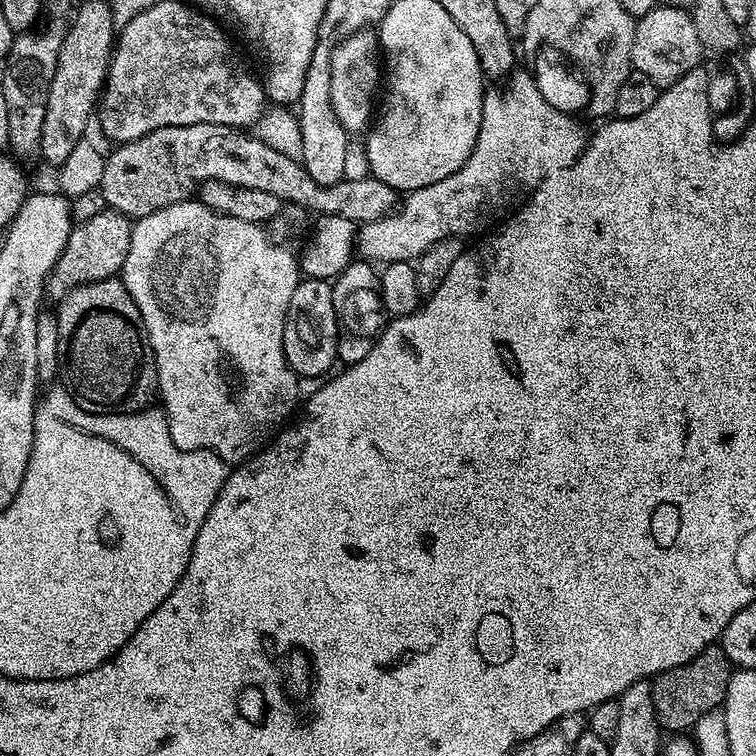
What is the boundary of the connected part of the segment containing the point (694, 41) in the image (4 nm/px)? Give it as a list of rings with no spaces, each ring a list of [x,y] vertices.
[[[658,6],[636,20],[632,67],[646,74],[661,90],[670,87],[678,78],[701,63],[702,49],[698,42],[698,30],[694,30],[692,13],[687,8]]]

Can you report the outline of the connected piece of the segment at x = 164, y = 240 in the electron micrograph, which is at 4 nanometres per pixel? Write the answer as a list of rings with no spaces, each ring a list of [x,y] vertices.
[[[199,199],[180,200],[162,210],[154,210],[154,214],[139,217],[133,223],[130,250],[126,254],[126,262],[122,269],[122,279],[126,290],[130,294],[130,298],[134,298],[134,302],[142,314],[144,329],[148,331],[148,341],[156,359],[158,396],[161,401],[164,399],[162,408],[168,417],[168,429],[174,446],[178,446],[184,452],[213,452],[221,456],[224,463],[229,466],[243,464],[245,460],[249,460],[265,447],[269,443],[270,437],[279,433],[289,423],[290,417],[297,411],[298,401],[301,399],[298,390],[298,376],[288,364],[283,350],[283,328],[284,323],[287,322],[290,300],[295,287],[301,282],[302,273],[297,253],[295,251],[292,253],[286,245],[271,240],[263,232],[264,230],[261,225],[242,222],[242,218],[230,218],[226,214],[210,210],[205,204],[201,204]]]

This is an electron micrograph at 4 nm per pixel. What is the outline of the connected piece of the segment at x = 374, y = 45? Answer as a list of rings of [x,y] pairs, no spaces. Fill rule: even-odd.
[[[365,30],[347,36],[332,51],[330,62],[330,102],[338,122],[342,122],[349,134],[363,133],[373,123],[372,99],[376,87],[382,84],[382,64],[378,59],[378,36],[375,31]],[[376,56],[377,60],[376,61]],[[380,63],[380,64],[379,64]]]

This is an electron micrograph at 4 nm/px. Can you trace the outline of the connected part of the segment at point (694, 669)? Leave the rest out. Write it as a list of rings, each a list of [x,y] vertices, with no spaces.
[[[718,646],[702,650],[690,662],[661,672],[651,681],[654,694],[654,714],[661,729],[668,734],[687,733],[702,718],[702,714],[717,711],[726,698],[726,686],[730,682],[734,666]]]

